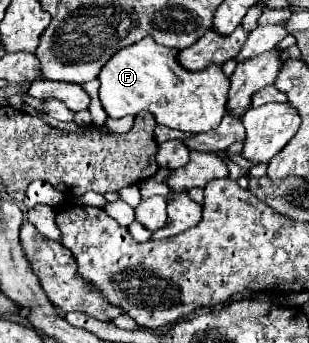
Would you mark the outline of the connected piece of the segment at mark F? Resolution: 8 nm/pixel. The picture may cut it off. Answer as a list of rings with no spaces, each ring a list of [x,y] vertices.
[[[151,37],[141,39],[133,47],[117,51],[99,73],[99,99],[105,113],[113,119],[149,111],[159,125],[185,133],[203,133],[215,129],[227,105],[229,79],[219,65],[203,71],[187,71],[179,65],[175,49],[157,45]]]

